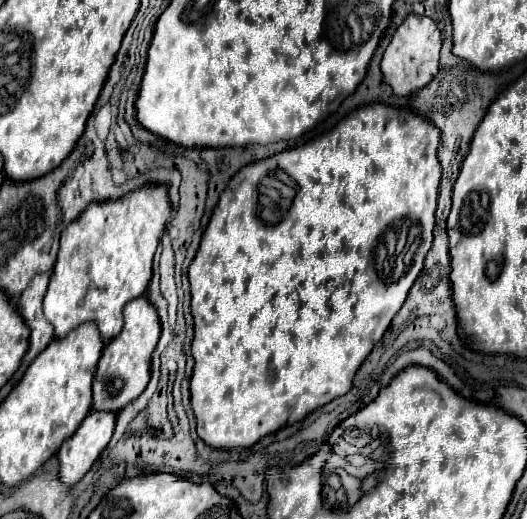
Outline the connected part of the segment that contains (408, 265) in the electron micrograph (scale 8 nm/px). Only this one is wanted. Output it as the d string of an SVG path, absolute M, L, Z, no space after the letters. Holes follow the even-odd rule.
M368 104L368 106L362 106L358 110L354 110L350 116L346 116L342 122L338 122L338 126L334 126L326 136L310 142L310 144L304 144L304 146L298 146L298 148L292 148L292 150L286 150L286 152L280 152L280 154L274 154L270 158L264 158L264 160L258 160L258 162L252 162L248 166L244 166L242 170L238 170L232 180L228 182L228 186L224 188L224 192L220 194L220 200L218 200L218 206L214 208L214 214L204 230L204 236L202 236L202 242L200 242L200 248L198 248L198 254L196 258L192 260L190 264L190 270L188 270L188 280L190 280L190 292L192 292L192 316L194 316L194 340L192 340L192 356L194 356L194 374L190 378L190 394L192 394L192 410L194 410L194 416L196 416L196 432L198 436L212 448L248 448L252 444L256 444L262 436L268 436L284 426L290 426L294 422L300 422L306 414L310 414L312 410L328 404L330 400L338 398L338 396L344 396L350 386L352 386L352 378L356 374L356 370L360 368L360 364L366 360L366 356L372 352L374 344L380 342L380 338L384 336L384 332L388 330L392 318L396 316L396 312L400 310L400 306L404 304L406 296L408 296L408 290L412 288L414 280L418 278L420 270L422 270L422 264L424 264L424 256L428 254L430 246L432 246L432 230L434 230L434 212L436 212L436 198L438 198L438 188L440 188L440 166L438 166L438 156L436 156L436 150L438 150L438 144L440 144L440 132L438 128L434 128L434 124L430 124L430 120L424 118L418 120L410 114L416 114L416 112L410 112L410 110L402 110L402 108L390 108L390 106L384 106L384 104ZM274 370L276 374L276 380L274 382L268 382L266 376L268 372Z

